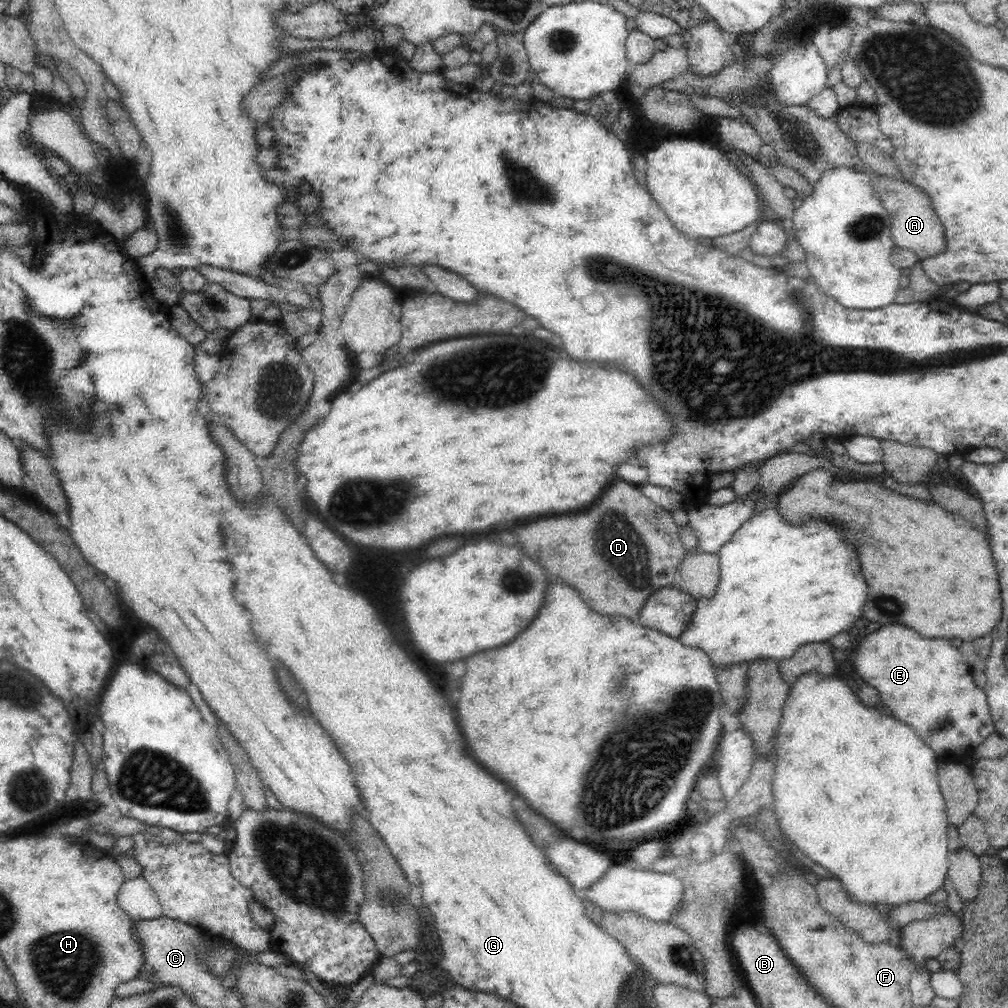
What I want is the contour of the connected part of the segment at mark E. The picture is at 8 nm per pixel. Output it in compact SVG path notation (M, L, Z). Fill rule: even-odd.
M882 626L878 632L868 634L861 640L854 656L854 666L860 678L866 680L865 684L874 686L880 692L884 704L892 708L894 718L908 724L910 728L914 728L918 732L918 736L945 761L968 756L995 732L984 691L972 682L973 678L970 678L966 672L960 674L960 672L950 670L950 666L954 666L954 660L958 658L958 654L954 656L954 652L952 650L948 652L948 648L950 648L950 644L938 642L938 640L920 642L920 634L906 626Z

